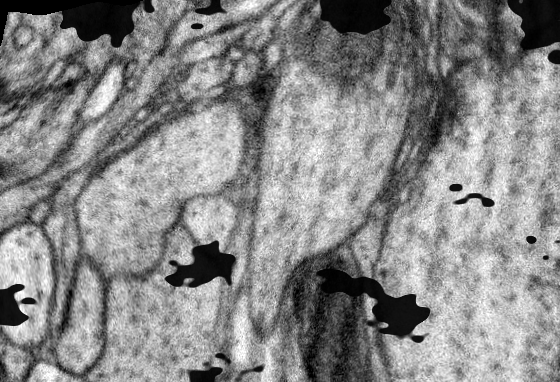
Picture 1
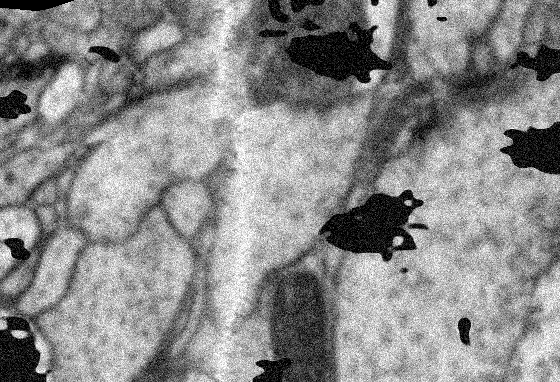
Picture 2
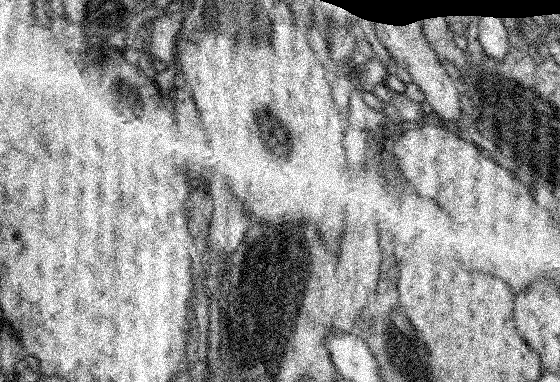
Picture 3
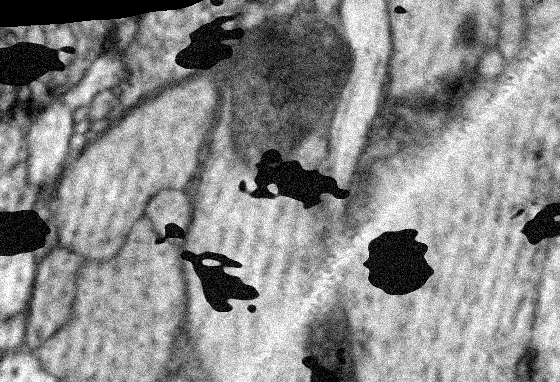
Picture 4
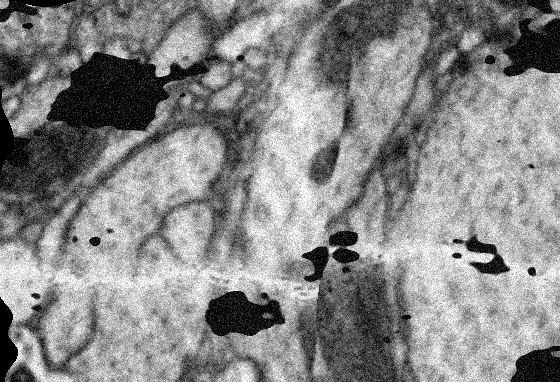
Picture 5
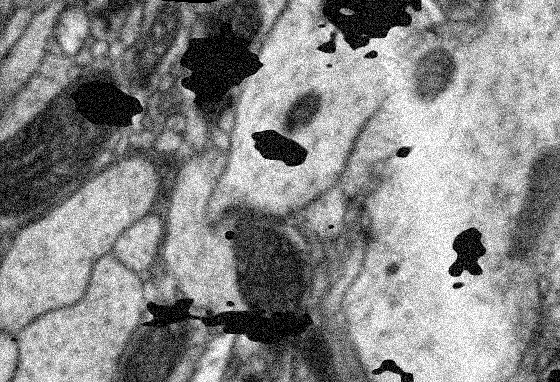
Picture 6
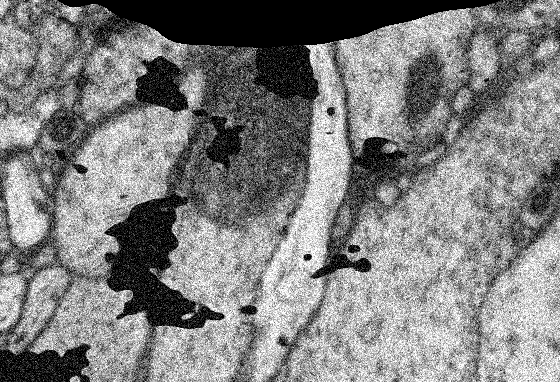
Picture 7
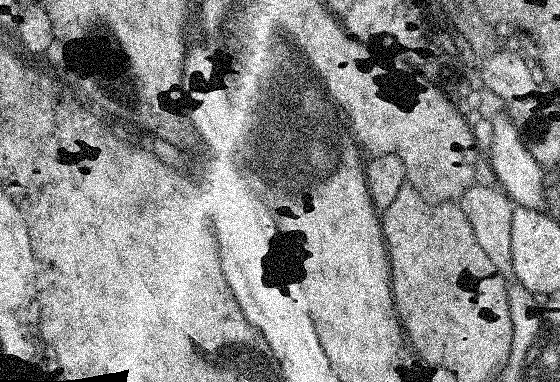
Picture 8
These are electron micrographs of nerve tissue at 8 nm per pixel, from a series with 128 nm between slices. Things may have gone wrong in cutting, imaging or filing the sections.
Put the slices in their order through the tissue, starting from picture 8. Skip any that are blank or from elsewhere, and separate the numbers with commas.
8, 7, 4, 2, 1, 5, 3, 6

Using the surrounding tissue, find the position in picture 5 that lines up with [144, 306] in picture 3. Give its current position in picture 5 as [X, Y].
[454, 309]

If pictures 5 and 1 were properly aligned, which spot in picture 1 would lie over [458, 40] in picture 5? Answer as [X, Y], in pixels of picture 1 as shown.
[450, 49]

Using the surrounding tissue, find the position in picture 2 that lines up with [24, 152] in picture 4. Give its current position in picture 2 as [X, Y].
[22, 123]

